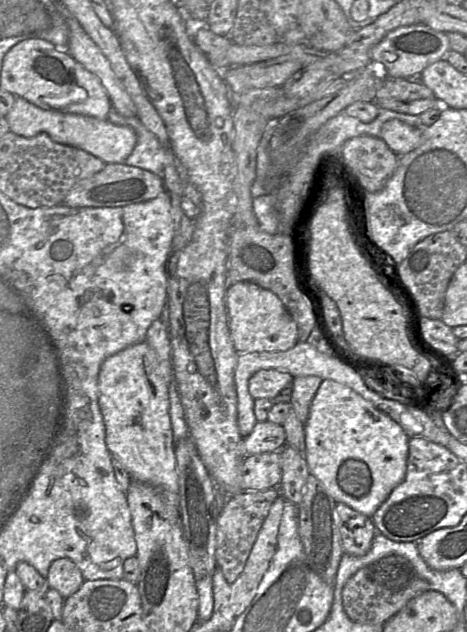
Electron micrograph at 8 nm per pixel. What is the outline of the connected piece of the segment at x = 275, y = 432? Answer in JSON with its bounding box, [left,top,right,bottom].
[243,421,287,456]

